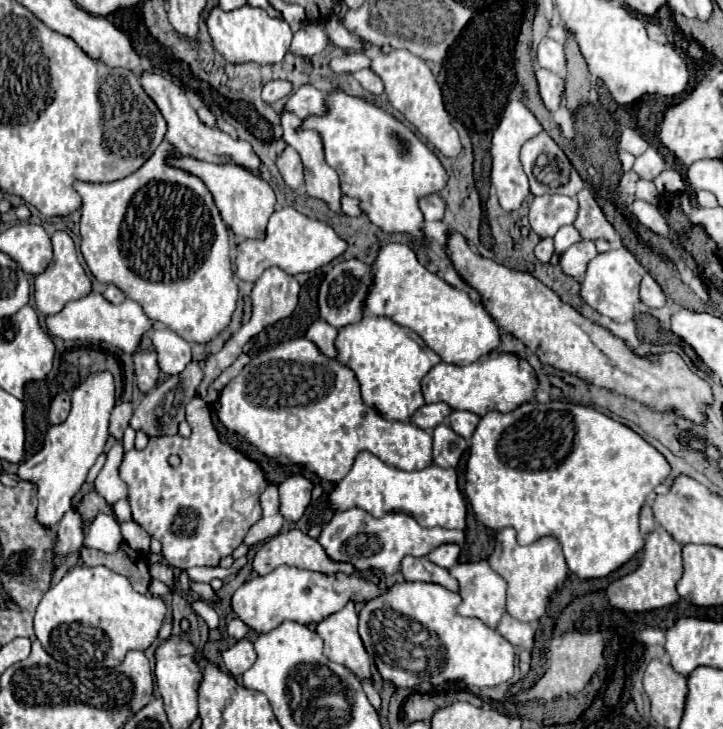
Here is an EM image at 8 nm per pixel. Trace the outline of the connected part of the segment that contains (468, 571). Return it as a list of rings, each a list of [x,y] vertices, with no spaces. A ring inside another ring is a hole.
[[[487,560],[455,564],[449,572],[461,586],[463,604],[457,612],[467,618],[479,618],[489,628],[497,628],[505,612],[507,582],[491,570]]]

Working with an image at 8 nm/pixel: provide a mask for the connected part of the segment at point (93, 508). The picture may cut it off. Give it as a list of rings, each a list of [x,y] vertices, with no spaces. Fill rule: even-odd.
[[[91,490],[91,492],[89,492],[81,502],[77,502],[75,506],[77,506],[77,510],[83,514],[83,518],[85,518],[85,528],[89,526],[89,522],[95,518],[97,512],[113,514],[113,510],[109,508],[109,504],[107,504],[95,490]]]

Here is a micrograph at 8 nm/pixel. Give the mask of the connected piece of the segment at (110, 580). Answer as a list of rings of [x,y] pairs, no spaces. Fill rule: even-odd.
[[[75,566],[39,602],[35,636],[51,658],[71,668],[113,668],[129,650],[145,650],[155,642],[165,612],[161,598],[135,592],[125,576],[105,566]]]

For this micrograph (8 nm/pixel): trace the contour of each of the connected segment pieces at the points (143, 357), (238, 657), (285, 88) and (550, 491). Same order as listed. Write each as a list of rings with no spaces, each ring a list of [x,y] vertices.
[[[145,350],[145,352],[139,352],[133,356],[135,360],[135,374],[137,374],[137,386],[141,392],[151,392],[151,388],[157,386],[159,382],[159,376],[161,376],[161,370],[159,370],[159,364],[157,364],[157,356],[155,356],[155,350]]]
[[[239,640],[231,648],[223,650],[223,662],[235,678],[239,678],[247,668],[251,668],[255,658],[257,658],[257,654],[253,650],[253,644],[247,640]]]
[[[281,78],[271,80],[271,82],[267,82],[265,88],[263,88],[263,100],[265,100],[267,104],[273,104],[273,102],[285,98],[291,90],[293,90],[293,84],[291,84],[289,80],[281,80]]]
[[[527,402],[523,406],[519,406],[513,412],[501,414],[501,412],[489,412],[487,416],[481,418],[473,438],[471,438],[471,450],[469,450],[469,462],[467,462],[467,474],[465,474],[465,494],[469,498],[469,504],[477,516],[477,520],[481,524],[485,524],[487,528],[493,530],[501,530],[501,528],[515,528],[517,530],[517,540],[519,544],[531,544],[543,536],[555,536],[561,542],[567,566],[573,574],[577,574],[579,578],[587,580],[587,578],[603,578],[609,576],[611,572],[615,572],[617,568],[621,568],[627,560],[631,560],[641,548],[643,548],[643,536],[639,532],[639,512],[649,496],[649,492],[653,492],[653,488],[657,484],[661,484],[671,472],[669,462],[665,460],[665,456],[653,448],[649,442],[645,442],[637,432],[633,432],[629,426],[601,414],[595,408],[589,406],[577,406],[577,404],[567,404],[567,402],[549,402],[549,404],[539,404],[539,402]]]

